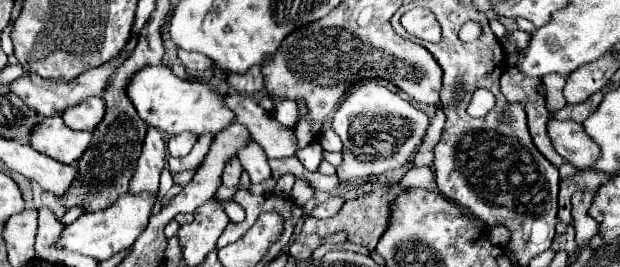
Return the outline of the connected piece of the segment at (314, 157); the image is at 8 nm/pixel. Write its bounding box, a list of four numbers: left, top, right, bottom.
[296,143,324,172]

